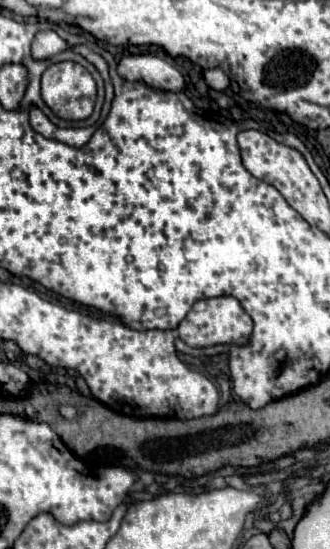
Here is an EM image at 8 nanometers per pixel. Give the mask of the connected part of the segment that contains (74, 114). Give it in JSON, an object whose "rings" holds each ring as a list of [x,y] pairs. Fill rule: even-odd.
{"rings":[[[61,61],[61,63],[49,65],[47,71],[43,73],[41,97],[57,117],[79,121],[79,119],[87,119],[93,113],[97,87],[95,87],[91,73],[85,67],[81,67],[79,63],[73,63],[73,61]]]}

